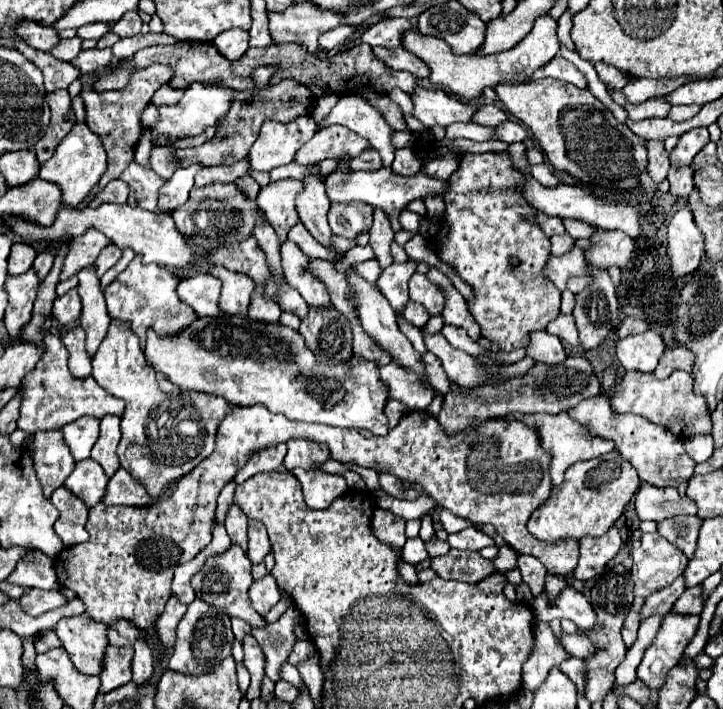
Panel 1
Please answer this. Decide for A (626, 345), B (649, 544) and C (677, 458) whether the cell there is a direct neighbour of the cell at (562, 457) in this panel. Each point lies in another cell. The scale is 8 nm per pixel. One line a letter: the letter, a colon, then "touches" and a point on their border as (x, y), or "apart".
A: apart
B: apart
C: touches (588, 430)

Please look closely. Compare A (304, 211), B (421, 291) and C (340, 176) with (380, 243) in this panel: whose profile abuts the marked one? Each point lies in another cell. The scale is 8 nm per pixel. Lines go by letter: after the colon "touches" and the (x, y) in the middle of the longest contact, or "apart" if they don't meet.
A: apart
B: apart
C: touches (387, 217)

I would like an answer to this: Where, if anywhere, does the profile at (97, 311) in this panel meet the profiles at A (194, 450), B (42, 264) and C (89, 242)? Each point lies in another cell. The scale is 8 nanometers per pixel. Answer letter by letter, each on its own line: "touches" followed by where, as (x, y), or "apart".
A: touches (102, 339)
B: apart
C: touches (84, 267)

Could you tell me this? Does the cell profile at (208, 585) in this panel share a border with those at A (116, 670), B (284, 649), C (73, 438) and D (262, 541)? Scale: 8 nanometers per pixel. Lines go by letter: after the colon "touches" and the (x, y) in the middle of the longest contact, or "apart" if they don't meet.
A: apart
B: touches (260, 627)
C: apart
D: touches (249, 558)

